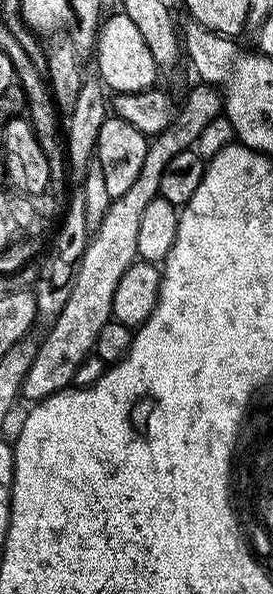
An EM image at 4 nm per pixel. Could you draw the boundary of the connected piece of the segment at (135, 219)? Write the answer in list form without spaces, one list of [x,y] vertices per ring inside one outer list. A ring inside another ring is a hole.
[[[205,83],[195,84],[195,89],[186,97],[186,102],[181,102],[180,108],[175,112],[174,122],[168,126],[162,133],[157,133],[147,144],[146,154],[144,155],[144,167],[140,167],[140,175],[132,183],[129,191],[124,191],[124,195],[113,198],[107,213],[103,215],[103,221],[99,223],[97,229],[93,230],[89,243],[86,244],[84,255],[78,264],[76,271],[76,283],[72,283],[72,296],[69,297],[68,303],[64,303],[64,311],[49,326],[46,338],[41,338],[36,359],[32,359],[32,367],[28,367],[28,375],[24,375],[21,396],[27,397],[27,402],[37,403],[51,397],[53,393],[58,393],[61,389],[67,388],[73,382],[76,375],[76,367],[84,363],[84,359],[91,356],[94,352],[96,335],[100,335],[100,327],[104,323],[112,320],[110,312],[112,311],[112,294],[116,291],[116,283],[120,283],[120,275],[128,271],[128,267],[138,257],[138,248],[136,247],[136,238],[140,235],[140,219],[144,215],[144,207],[152,203],[152,199],[159,197],[160,175],[164,173],[164,167],[168,165],[173,156],[178,155],[185,149],[193,149],[200,139],[200,131],[212,123],[223,112],[224,97],[215,86]]]

